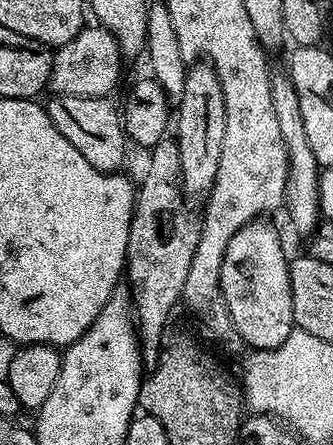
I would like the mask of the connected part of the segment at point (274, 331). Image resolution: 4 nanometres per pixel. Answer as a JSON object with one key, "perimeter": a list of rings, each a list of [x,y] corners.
{"perimeter":[[[263,219],[254,220],[242,226],[242,230],[234,234],[234,238],[230,238],[226,246],[226,254],[222,258],[222,274],[220,275],[222,294],[226,298],[232,324],[238,330],[241,341],[252,350],[278,348],[294,329],[290,274],[288,273],[290,260],[289,257],[284,257],[284,248],[280,245],[279,234],[270,225],[264,223],[268,222]]]}

